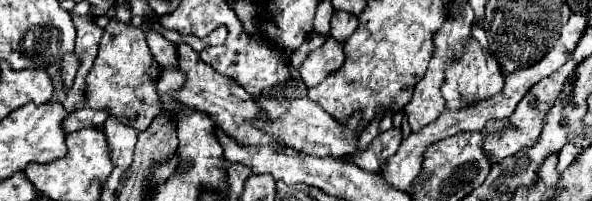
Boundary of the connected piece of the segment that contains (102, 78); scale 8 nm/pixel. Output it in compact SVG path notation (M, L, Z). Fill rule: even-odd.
M109 19L109 25L103 31L99 41L99 53L87 75L87 105L89 107L107 107L111 115L119 113L123 117L135 119L135 127L143 131L153 117L159 113L159 93L155 91L155 79L149 69L153 67L153 55L145 41L143 29Z

